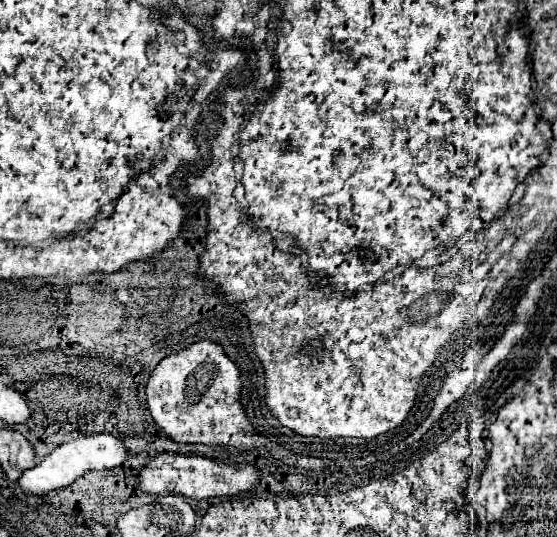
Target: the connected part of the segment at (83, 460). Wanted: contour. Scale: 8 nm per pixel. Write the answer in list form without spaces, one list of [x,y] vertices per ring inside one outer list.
[[[101,432],[101,434],[83,436],[83,438],[73,440],[73,442],[61,444],[51,454],[47,454],[35,468],[25,470],[23,476],[19,478],[19,484],[29,494],[45,494],[49,490],[71,484],[75,478],[83,476],[83,472],[87,472],[87,470],[105,470],[105,468],[121,466],[129,456],[131,456],[131,452],[125,448],[123,440],[113,436],[113,434]]]

